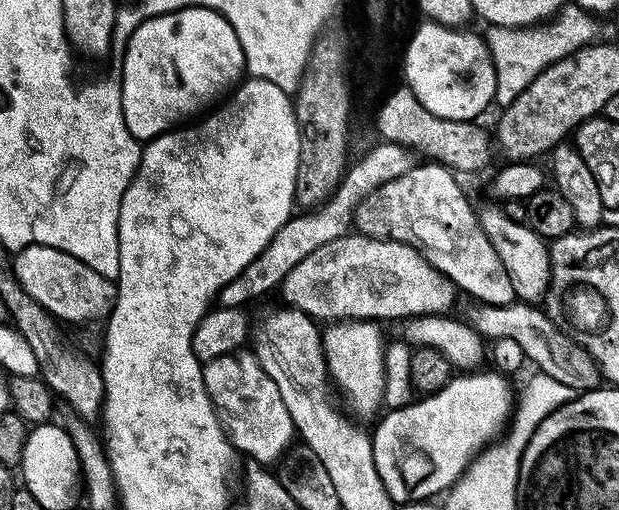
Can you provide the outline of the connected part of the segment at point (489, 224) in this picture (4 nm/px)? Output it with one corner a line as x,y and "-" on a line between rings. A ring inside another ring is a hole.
503,206
479,208
480,228
486,233
490,245
494,245
494,253
498,253
498,261
506,269
506,277
510,277
510,285
514,285
516,299
529,305
536,305
548,294
548,274
550,269
550,247
538,233
528,228
527,223
510,221
506,217

